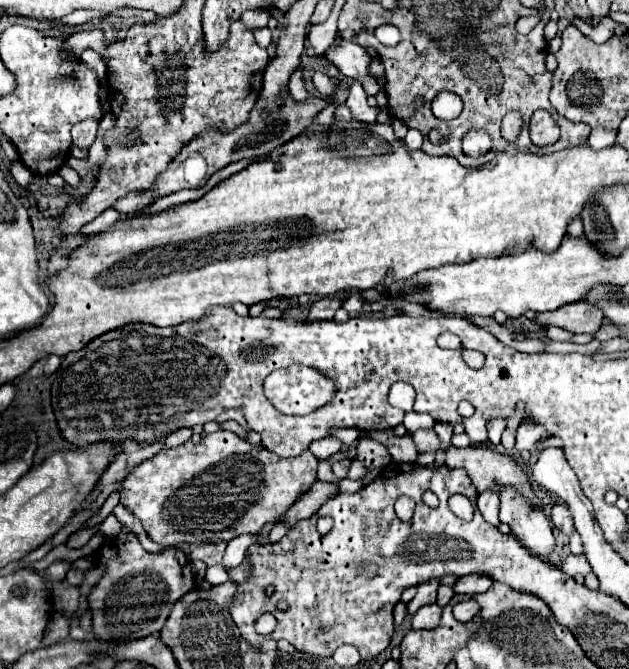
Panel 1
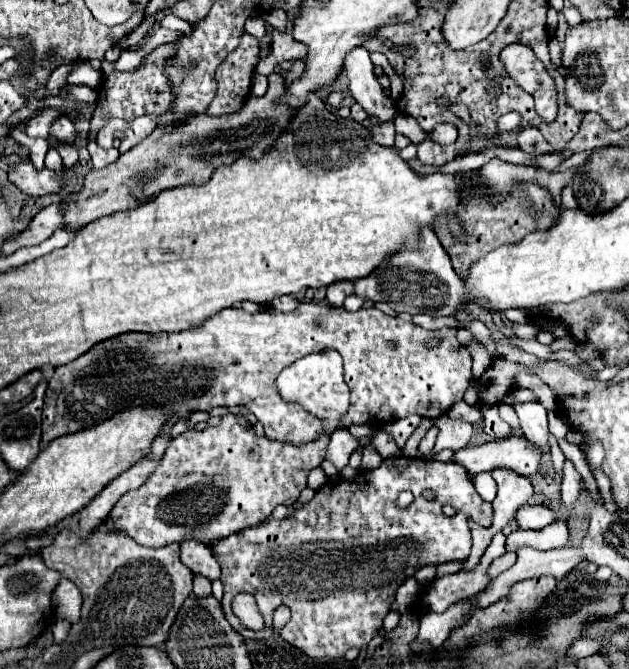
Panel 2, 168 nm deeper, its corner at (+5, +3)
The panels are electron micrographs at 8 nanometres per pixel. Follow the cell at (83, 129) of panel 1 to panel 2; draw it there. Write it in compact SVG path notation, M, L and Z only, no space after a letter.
M61 115L51 125L51 135L57 141L75 141L77 137L77 123L71 121L67 115Z

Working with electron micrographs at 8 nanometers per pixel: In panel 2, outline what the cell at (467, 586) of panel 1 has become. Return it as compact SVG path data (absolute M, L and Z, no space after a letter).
M505 553L505 555L497 557L497 559L491 563L489 571L487 571L487 573L489 573L489 577L491 577L491 579L495 579L499 573L507 571L515 561L517 561L517 555L515 555L515 553Z

